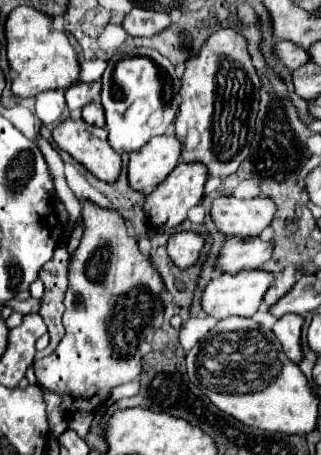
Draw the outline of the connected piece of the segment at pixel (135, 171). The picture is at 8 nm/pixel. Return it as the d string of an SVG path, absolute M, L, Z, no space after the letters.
M160 135L152 137L152 141L148 141L148 145L144 145L144 149L140 149L138 153L140 155L130 153L128 179L132 189L150 193L178 165L182 143L174 135Z

